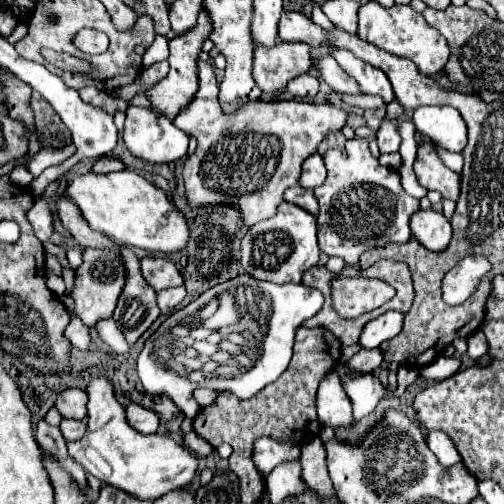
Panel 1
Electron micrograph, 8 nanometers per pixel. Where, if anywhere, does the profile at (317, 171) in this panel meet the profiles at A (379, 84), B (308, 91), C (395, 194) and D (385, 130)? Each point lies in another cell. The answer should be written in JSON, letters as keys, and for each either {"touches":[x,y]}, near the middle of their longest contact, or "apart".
{"A":"apart","B":"apart","C":{"touches":[326,173]},"D":"apart"}

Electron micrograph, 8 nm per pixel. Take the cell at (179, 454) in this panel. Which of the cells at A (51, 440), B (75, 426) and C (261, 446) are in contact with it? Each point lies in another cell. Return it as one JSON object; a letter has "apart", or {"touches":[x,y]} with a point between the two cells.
{"A":{"touches":[74,459]},"B":{"touches":[80,437]},"C":"apart"}

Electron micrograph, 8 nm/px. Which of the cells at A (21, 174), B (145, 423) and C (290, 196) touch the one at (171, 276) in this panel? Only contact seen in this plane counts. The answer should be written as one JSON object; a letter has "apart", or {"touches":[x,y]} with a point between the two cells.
{"A":"apart","B":"apart","C":"apart"}

